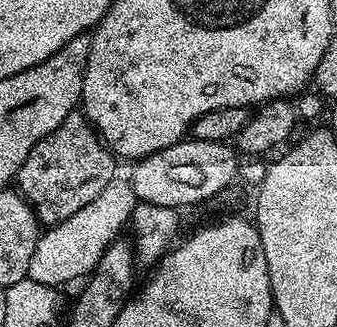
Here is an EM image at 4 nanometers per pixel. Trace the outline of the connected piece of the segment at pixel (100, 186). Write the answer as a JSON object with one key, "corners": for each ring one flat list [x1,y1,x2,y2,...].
{"corners":[[75,113,62,122,48,137,36,141,32,153,24,161,16,176,17,190,38,214,39,224,47,228,68,221,72,213,84,209,88,201,100,197,116,177,116,156,98,138,85,114]]}

